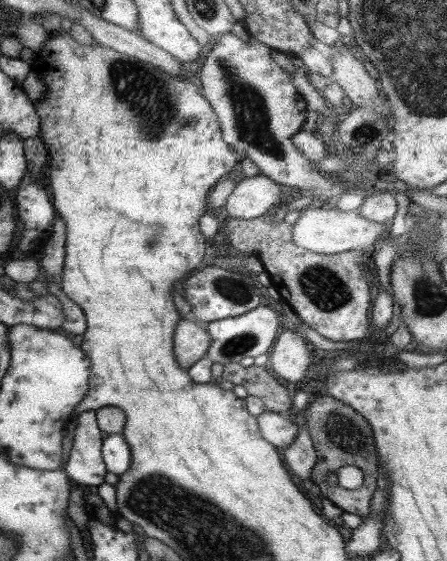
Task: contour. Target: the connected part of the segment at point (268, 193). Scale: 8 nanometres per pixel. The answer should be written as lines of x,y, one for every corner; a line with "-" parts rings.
260,173
235,184
226,198
225,209
230,217
255,219
271,210
271,205
279,199
279,193
278,185

